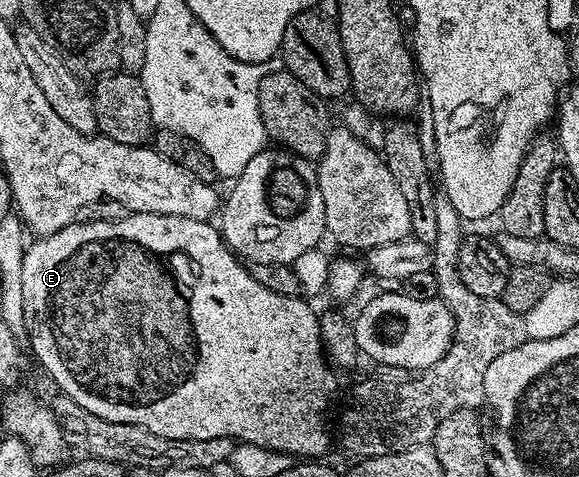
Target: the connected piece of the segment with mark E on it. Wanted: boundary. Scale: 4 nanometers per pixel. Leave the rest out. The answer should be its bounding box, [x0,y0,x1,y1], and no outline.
[22,212,336,459]

